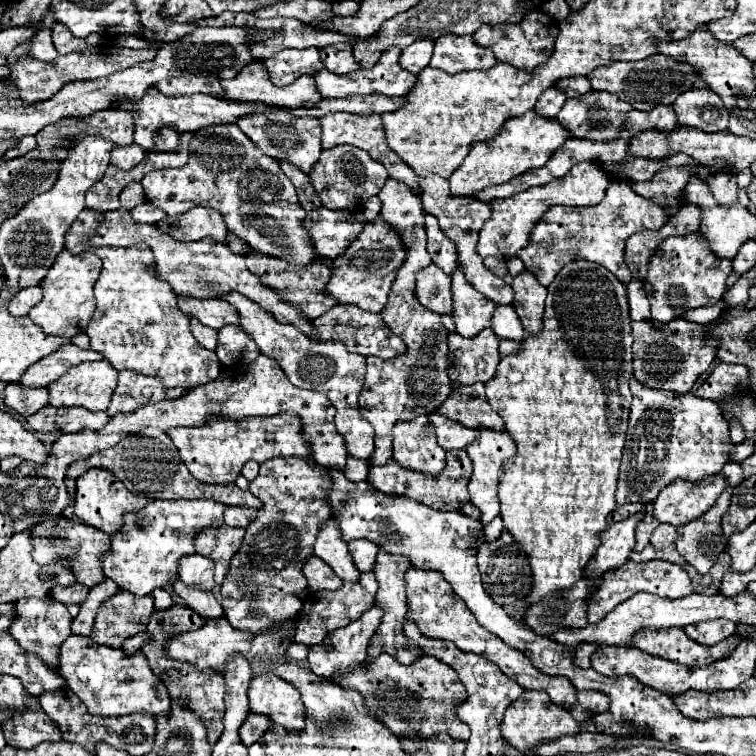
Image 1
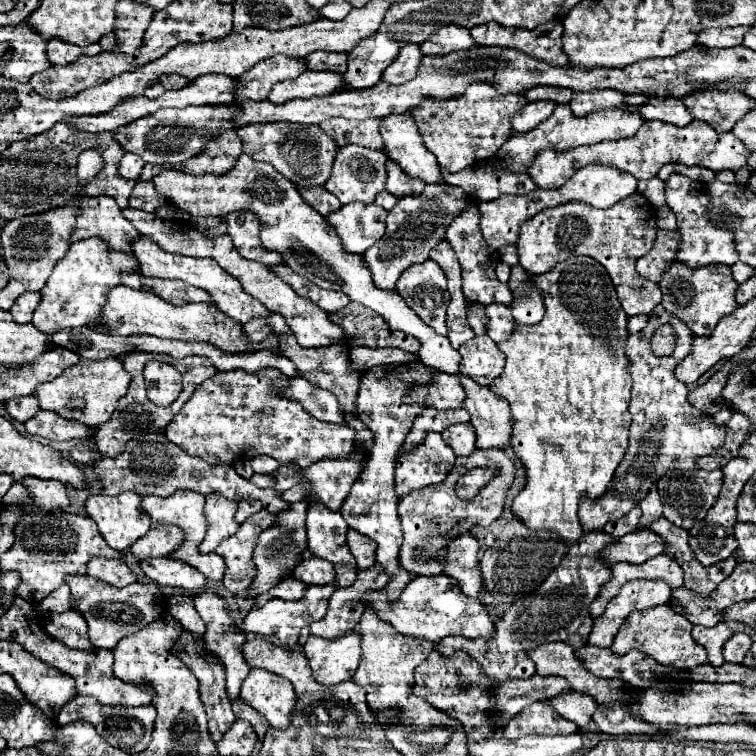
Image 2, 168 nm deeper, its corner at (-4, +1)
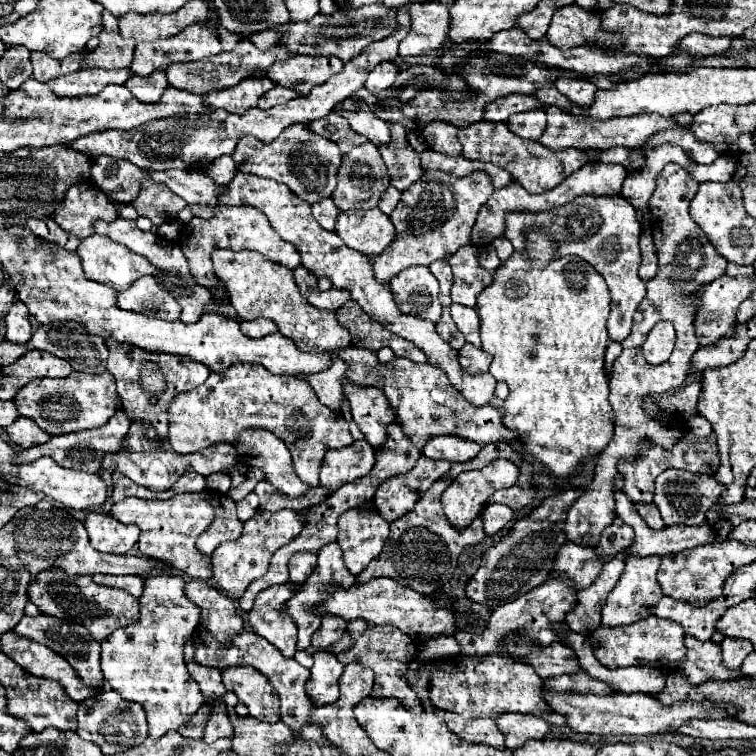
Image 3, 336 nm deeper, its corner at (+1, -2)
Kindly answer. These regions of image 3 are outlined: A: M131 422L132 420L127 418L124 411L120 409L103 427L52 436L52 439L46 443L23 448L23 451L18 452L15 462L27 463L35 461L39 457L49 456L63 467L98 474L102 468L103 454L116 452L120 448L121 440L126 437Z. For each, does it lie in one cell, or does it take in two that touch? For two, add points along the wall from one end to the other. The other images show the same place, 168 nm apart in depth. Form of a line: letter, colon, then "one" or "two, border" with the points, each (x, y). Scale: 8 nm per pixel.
A: one

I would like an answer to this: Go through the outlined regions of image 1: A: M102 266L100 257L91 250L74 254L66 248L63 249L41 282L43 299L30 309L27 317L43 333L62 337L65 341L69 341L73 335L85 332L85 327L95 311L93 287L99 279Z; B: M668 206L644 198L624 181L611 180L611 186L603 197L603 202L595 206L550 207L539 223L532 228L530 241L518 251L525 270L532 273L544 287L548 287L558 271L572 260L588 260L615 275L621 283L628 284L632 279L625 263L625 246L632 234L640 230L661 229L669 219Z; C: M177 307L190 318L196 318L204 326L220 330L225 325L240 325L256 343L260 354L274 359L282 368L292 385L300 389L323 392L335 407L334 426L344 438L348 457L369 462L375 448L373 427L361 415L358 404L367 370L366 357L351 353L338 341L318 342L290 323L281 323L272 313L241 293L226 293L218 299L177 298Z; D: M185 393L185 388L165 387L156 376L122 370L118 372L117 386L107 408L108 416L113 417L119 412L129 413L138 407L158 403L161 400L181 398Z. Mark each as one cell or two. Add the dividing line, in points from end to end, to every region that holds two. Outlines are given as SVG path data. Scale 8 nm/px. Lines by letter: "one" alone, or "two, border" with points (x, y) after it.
A: one
B: one
C: two, border (221, 298), (227, 300), (235, 308), (239, 315), (240, 324)
D: one

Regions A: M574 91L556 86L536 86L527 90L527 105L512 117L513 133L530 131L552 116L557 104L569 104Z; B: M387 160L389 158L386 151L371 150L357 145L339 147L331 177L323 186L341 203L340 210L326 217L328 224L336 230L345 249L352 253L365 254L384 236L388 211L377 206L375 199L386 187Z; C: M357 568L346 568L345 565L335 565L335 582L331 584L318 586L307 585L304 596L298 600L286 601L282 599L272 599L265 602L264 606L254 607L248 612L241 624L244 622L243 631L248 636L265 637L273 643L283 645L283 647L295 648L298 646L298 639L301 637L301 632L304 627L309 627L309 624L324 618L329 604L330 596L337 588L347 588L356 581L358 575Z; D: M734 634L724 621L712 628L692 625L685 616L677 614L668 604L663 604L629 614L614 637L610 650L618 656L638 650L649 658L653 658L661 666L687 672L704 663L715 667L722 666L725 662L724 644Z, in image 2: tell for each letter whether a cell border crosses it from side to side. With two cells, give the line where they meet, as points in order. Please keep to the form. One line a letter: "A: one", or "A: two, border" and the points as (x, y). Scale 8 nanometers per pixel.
A: two, border (527, 103), (536, 100), (548, 100), (556, 105)
B: two, border (374, 203), (351, 201), (341, 205)
C: one
D: two, border (693, 625), (690, 635), (704, 649), (707, 662)

